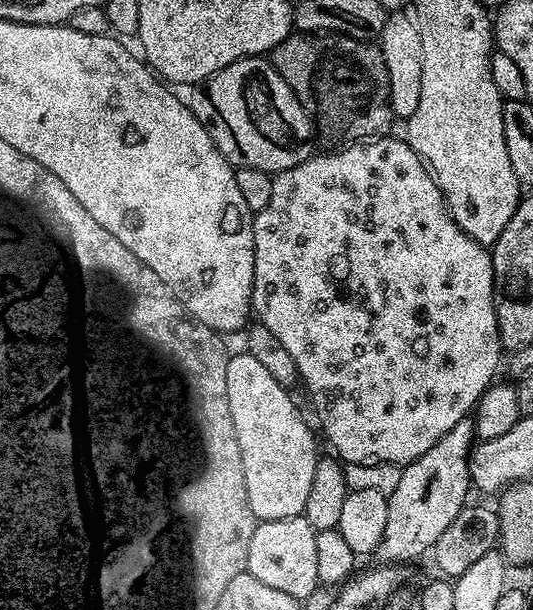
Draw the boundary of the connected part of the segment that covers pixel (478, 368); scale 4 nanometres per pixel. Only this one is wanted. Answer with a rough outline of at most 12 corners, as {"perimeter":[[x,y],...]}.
{"perimeter":[[383,135],[273,174],[252,313],[335,454],[411,465],[504,350]]}

